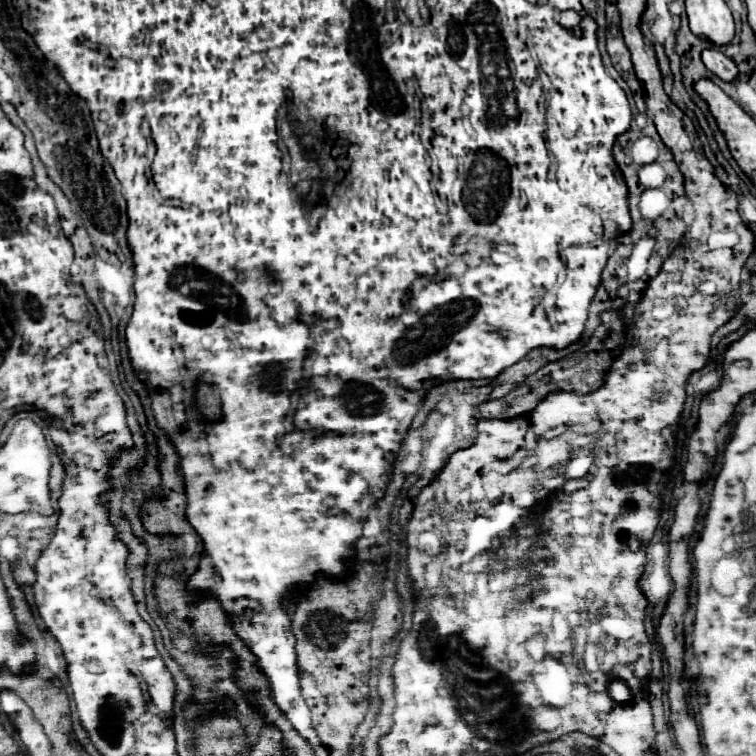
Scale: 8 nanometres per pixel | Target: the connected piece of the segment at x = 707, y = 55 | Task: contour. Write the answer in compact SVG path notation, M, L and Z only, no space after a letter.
M707 48L701 52L701 60L707 66L707 70L711 70L715 76L719 76L725 82L735 80L737 76L737 66L733 64L731 58L727 58L721 50L715 48Z

